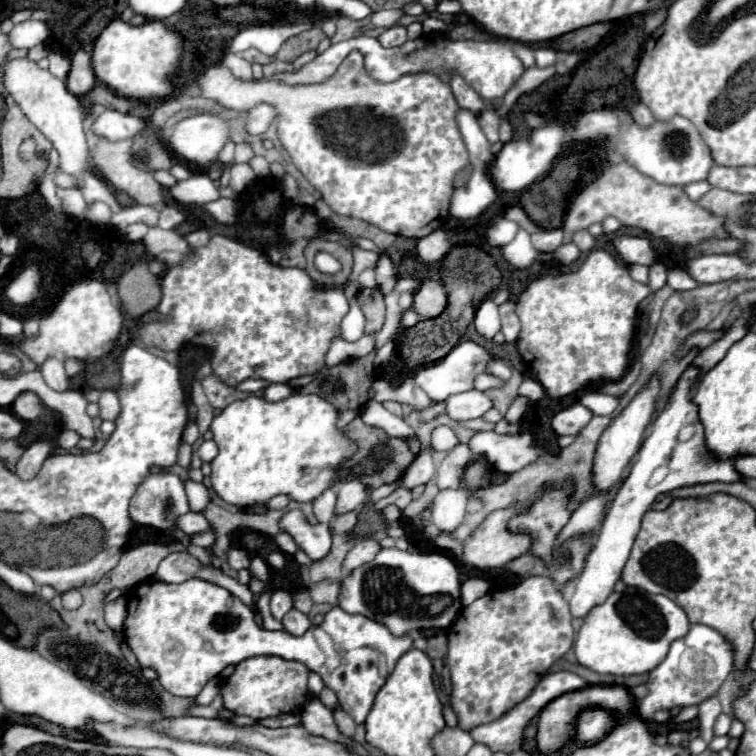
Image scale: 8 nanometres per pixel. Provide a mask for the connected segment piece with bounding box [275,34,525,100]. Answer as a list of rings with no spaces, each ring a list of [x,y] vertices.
[[[361,34],[361,36],[353,36],[349,40],[331,44],[321,56],[313,58],[299,72],[279,74],[279,76],[275,76],[275,80],[291,84],[291,86],[295,86],[295,84],[315,84],[319,80],[327,80],[327,78],[331,78],[335,74],[339,64],[353,50],[359,50],[363,54],[365,70],[367,70],[367,74],[373,80],[391,82],[391,80],[397,80],[399,76],[405,76],[405,74],[435,72],[435,70],[453,72],[455,70],[457,74],[461,74],[473,86],[473,90],[483,100],[505,96],[505,92],[517,82],[517,78],[525,70],[521,60],[499,40],[493,40],[493,42],[479,42],[479,40],[457,40],[457,42],[451,42],[445,36],[423,36],[423,38],[417,38],[417,40],[409,40],[409,42],[405,42],[399,48],[383,48],[377,38]]]

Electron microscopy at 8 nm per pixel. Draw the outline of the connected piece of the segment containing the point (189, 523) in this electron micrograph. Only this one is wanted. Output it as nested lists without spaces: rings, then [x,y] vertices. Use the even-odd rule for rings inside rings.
[[[187,512],[187,514],[179,516],[177,522],[175,522],[175,526],[179,526],[179,530],[183,530],[187,536],[197,534],[197,532],[203,532],[203,530],[211,530],[209,522],[199,512]]]

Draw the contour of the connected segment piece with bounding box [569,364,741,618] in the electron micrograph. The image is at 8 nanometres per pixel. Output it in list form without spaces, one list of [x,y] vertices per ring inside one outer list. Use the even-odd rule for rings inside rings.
[[[689,364],[685,372],[679,376],[675,388],[671,390],[665,406],[661,412],[657,412],[649,436],[645,438],[633,466],[629,472],[629,478],[621,484],[613,508],[607,510],[607,518],[601,526],[599,536],[593,542],[593,548],[585,560],[583,572],[575,580],[575,594],[571,596],[571,614],[575,618],[585,618],[591,608],[603,604],[607,596],[613,592],[615,582],[621,576],[621,570],[629,558],[633,540],[639,532],[643,514],[651,508],[651,504],[657,500],[659,494],[671,492],[675,488],[691,486],[691,484],[703,484],[703,482],[737,482],[741,476],[735,472],[735,466],[731,460],[721,460],[715,454],[711,454],[705,446],[703,436],[703,424],[697,414],[697,404],[693,402],[693,390],[699,382],[699,376],[703,370],[699,366]],[[683,426],[689,426],[691,436],[687,440],[679,440],[679,432]]]

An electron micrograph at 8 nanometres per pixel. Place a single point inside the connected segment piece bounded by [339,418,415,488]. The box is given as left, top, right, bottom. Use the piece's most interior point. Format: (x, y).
(381, 459)

